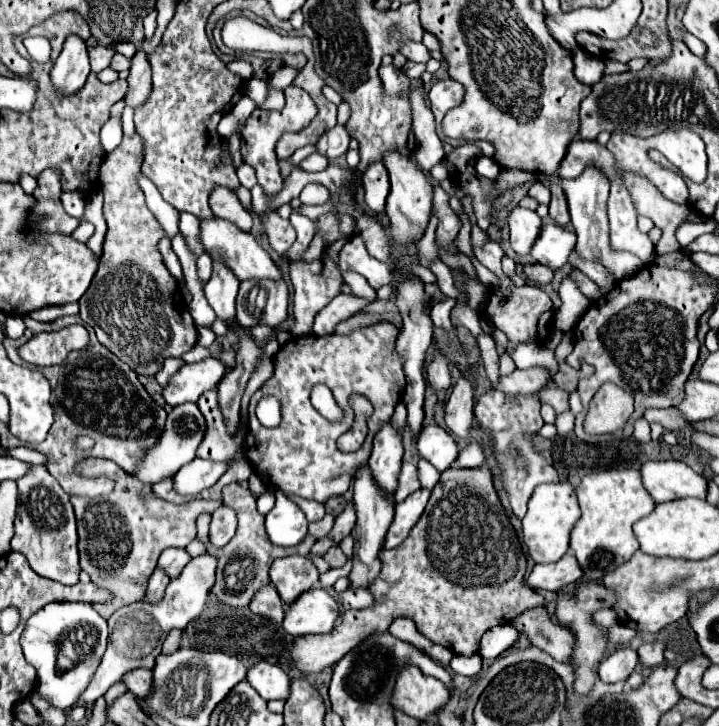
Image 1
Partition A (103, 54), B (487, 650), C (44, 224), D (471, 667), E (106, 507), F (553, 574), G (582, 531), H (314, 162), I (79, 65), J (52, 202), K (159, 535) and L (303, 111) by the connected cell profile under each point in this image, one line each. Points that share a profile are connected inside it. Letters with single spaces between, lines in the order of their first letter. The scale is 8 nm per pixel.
A
B
C J
D
E K
F
G
H
I
L

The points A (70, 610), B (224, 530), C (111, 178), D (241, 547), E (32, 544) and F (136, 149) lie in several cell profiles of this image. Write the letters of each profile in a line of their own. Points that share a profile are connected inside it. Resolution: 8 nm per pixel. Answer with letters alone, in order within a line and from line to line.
A
B
C F
D
E

